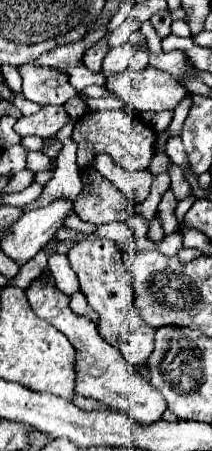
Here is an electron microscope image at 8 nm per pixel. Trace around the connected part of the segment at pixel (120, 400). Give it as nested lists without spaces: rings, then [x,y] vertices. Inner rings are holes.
[[[34,281],[26,289],[26,295],[28,295],[32,309],[38,313],[38,317],[52,323],[56,329],[60,329],[76,347],[76,371],[78,371],[76,393],[78,395],[92,397],[92,399],[108,405],[110,409],[124,411],[134,421],[144,423],[144,425],[162,419],[162,413],[166,411],[166,401],[160,395],[160,391],[156,391],[144,377],[140,377],[136,373],[136,369],[124,359],[124,355],[120,353],[118,347],[106,343],[100,337],[94,321],[90,321],[88,317],[80,317],[70,309],[70,305],[68,305],[70,299],[64,297],[64,293],[60,293],[56,287],[52,287],[48,283]]]

